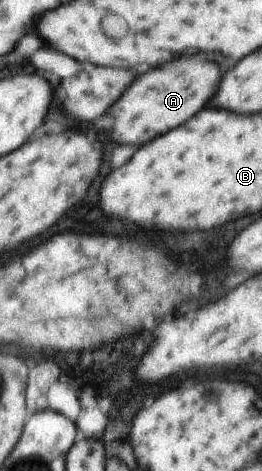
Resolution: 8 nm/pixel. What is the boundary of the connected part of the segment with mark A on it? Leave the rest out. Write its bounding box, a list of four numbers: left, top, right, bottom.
[110,54,222,144]

